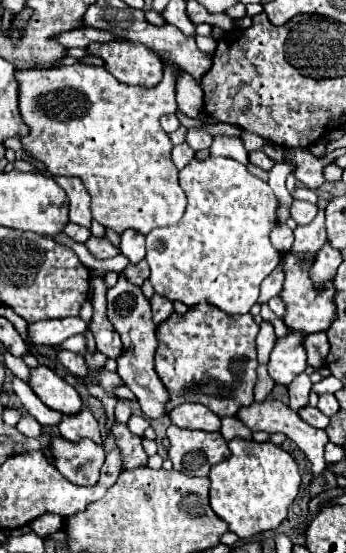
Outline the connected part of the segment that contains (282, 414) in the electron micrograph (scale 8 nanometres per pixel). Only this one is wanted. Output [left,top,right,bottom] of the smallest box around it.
[237,400,329,496]

